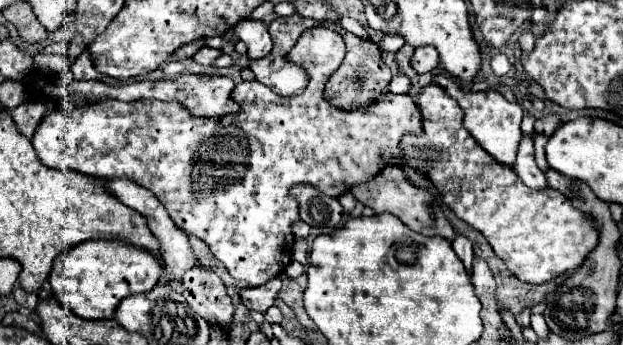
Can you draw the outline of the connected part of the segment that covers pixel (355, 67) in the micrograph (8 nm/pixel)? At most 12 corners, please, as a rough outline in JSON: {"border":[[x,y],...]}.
{"border":[[340,33],[348,67],[326,83],[324,97],[346,111],[364,109],[388,93],[392,79],[380,47]]}

